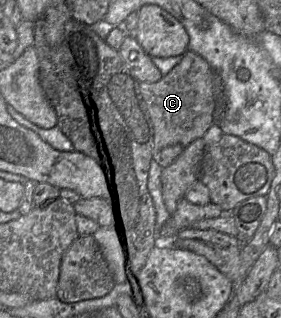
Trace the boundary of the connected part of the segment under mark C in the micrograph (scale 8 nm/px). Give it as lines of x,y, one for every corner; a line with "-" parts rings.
187,50
181,61
159,81
140,83
154,128
153,159
162,168
172,164
192,141
202,138
216,121
213,72
205,59

